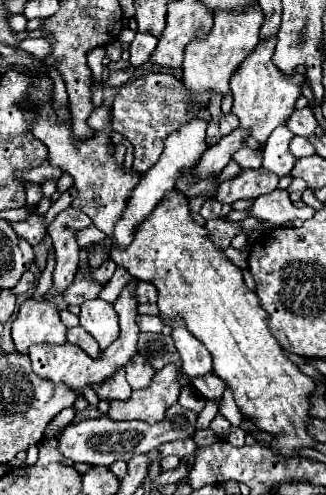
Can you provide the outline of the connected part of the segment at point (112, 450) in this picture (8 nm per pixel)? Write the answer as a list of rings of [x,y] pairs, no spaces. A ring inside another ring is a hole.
[[[174,403],[166,419],[154,425],[146,425],[142,421],[112,421],[108,417],[100,419],[86,419],[80,423],[72,423],[72,427],[66,427],[62,435],[58,437],[58,451],[62,451],[64,457],[70,457],[74,463],[92,463],[92,465],[112,465],[114,461],[130,461],[134,455],[148,453],[150,449],[176,441],[176,439],[188,439],[196,433],[196,419],[198,415],[192,409],[182,407],[180,403]]]

